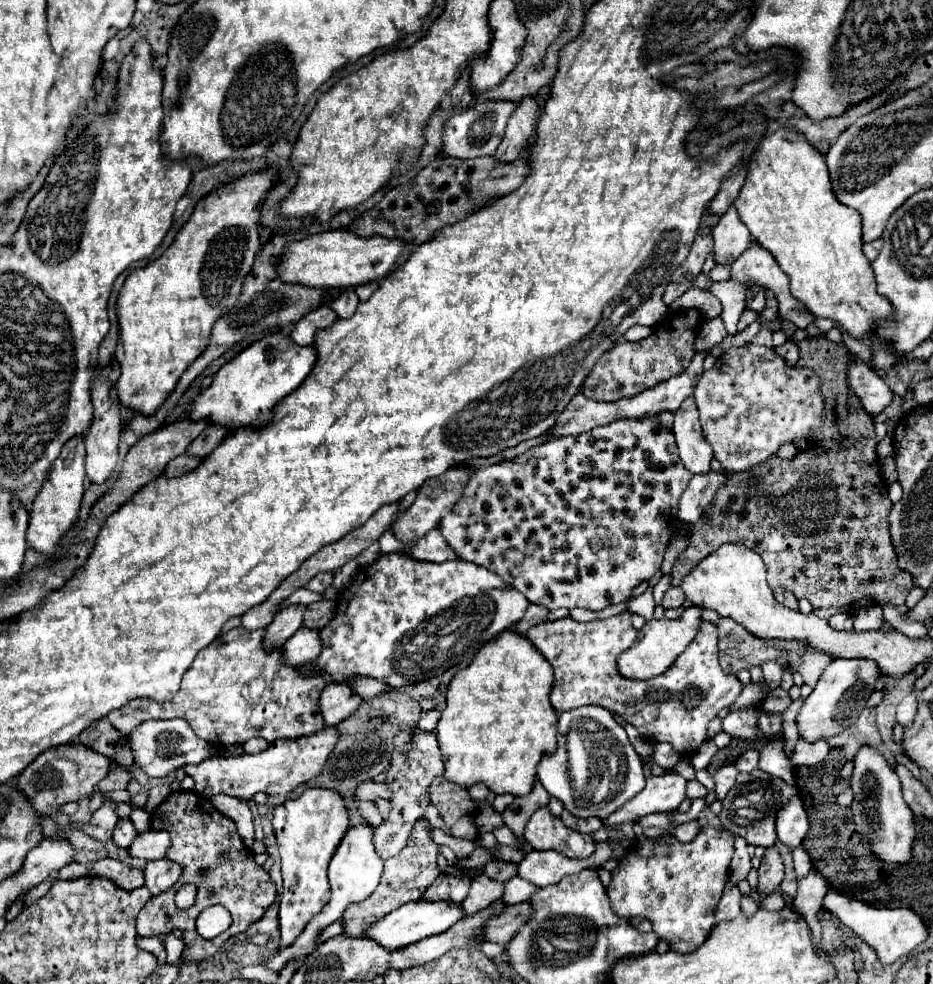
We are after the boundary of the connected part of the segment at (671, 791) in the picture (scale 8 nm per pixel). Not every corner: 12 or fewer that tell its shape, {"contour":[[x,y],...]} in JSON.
{"contour":[[650,776],[646,788],[604,822],[622,824],[650,812],[678,810],[686,780]]}

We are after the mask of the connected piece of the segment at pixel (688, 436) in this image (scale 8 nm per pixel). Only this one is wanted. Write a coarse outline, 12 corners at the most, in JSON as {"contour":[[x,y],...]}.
{"contour":[[694,396],[674,412],[674,438],[692,474],[710,470]]}

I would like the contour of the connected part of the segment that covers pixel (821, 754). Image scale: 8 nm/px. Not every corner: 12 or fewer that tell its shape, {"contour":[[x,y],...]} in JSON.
{"contour":[[798,736],[788,756],[792,766],[816,766],[830,746],[822,738],[808,744]]}

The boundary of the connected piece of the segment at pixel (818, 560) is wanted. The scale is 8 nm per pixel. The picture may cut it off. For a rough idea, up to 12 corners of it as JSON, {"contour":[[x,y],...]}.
{"contour":[[844,344],[800,354],[824,428],[730,476],[692,526],[762,556],[818,618],[904,604],[874,422]]}

